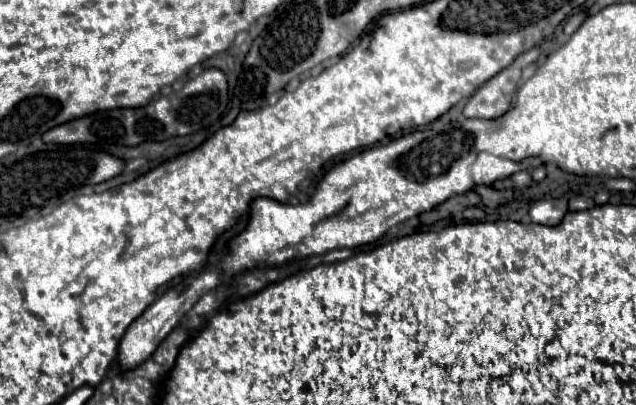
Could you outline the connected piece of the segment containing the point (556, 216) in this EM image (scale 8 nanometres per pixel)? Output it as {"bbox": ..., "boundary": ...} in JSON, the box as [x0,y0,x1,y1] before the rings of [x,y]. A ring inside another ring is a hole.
{"bbox":[529,198,567,226],"boundary":[[[557,198],[557,200],[539,200],[531,206],[529,210],[529,218],[535,224],[547,224],[547,226],[555,226],[563,220],[563,216],[567,214],[567,200],[565,198]]]}

